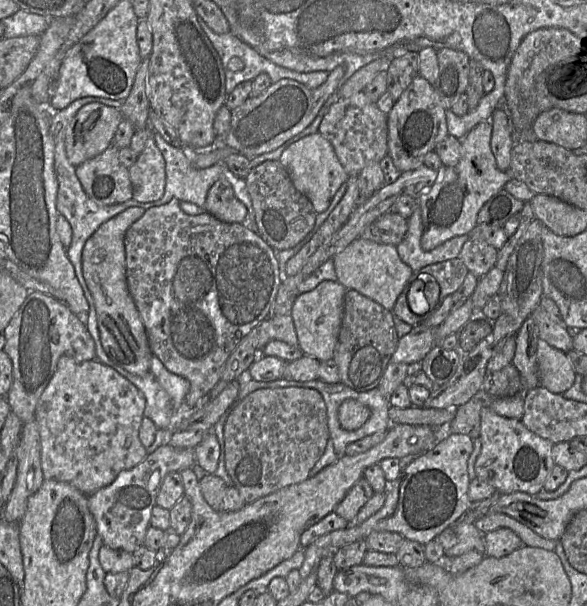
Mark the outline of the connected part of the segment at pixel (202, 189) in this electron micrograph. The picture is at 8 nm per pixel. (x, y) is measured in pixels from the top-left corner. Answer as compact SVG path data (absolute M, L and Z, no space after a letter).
M153 132L154 140L161 151L165 160L165 190L161 199L152 202L138 202L139 205L144 205L145 210L154 206L160 206L168 203L175 198L179 201L187 201L196 204L200 208L205 208L205 202L208 190L218 179L224 177L228 180L228 175L231 171L223 163L217 163L206 168L195 168L191 163L191 153L196 153L194 149L185 149L184 147L175 147L167 143L158 132Z

